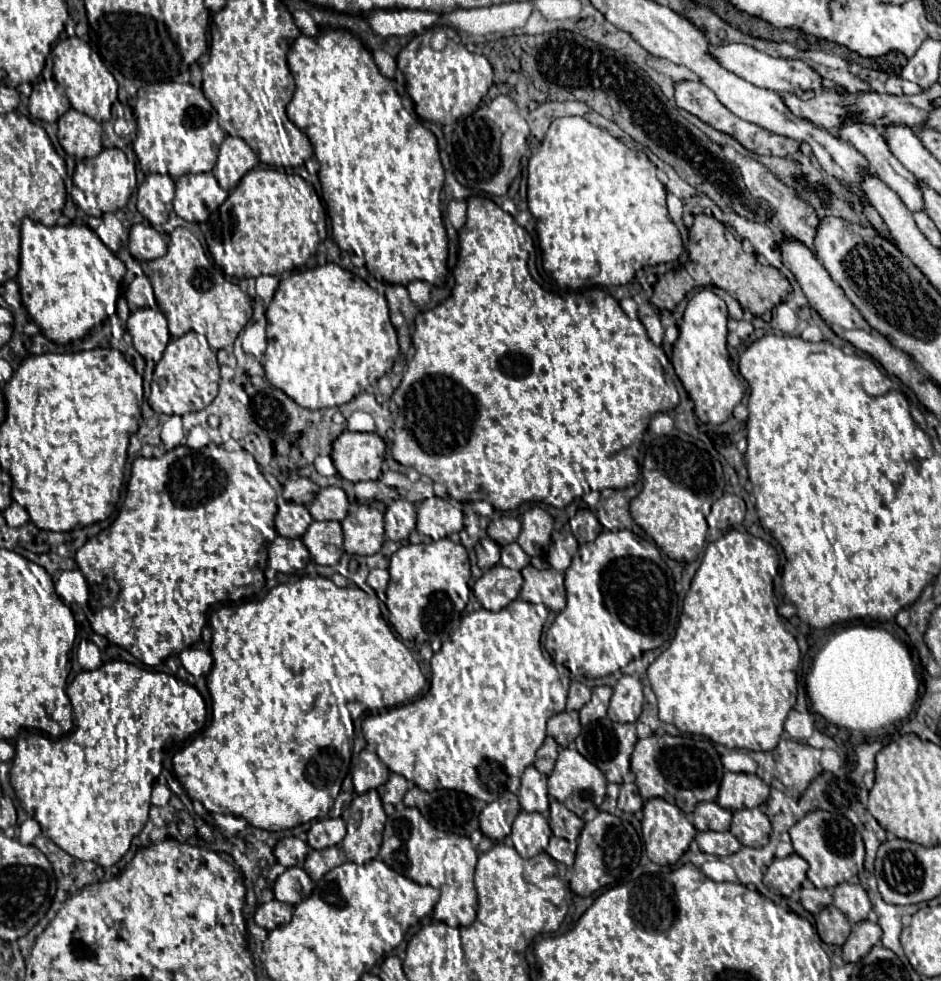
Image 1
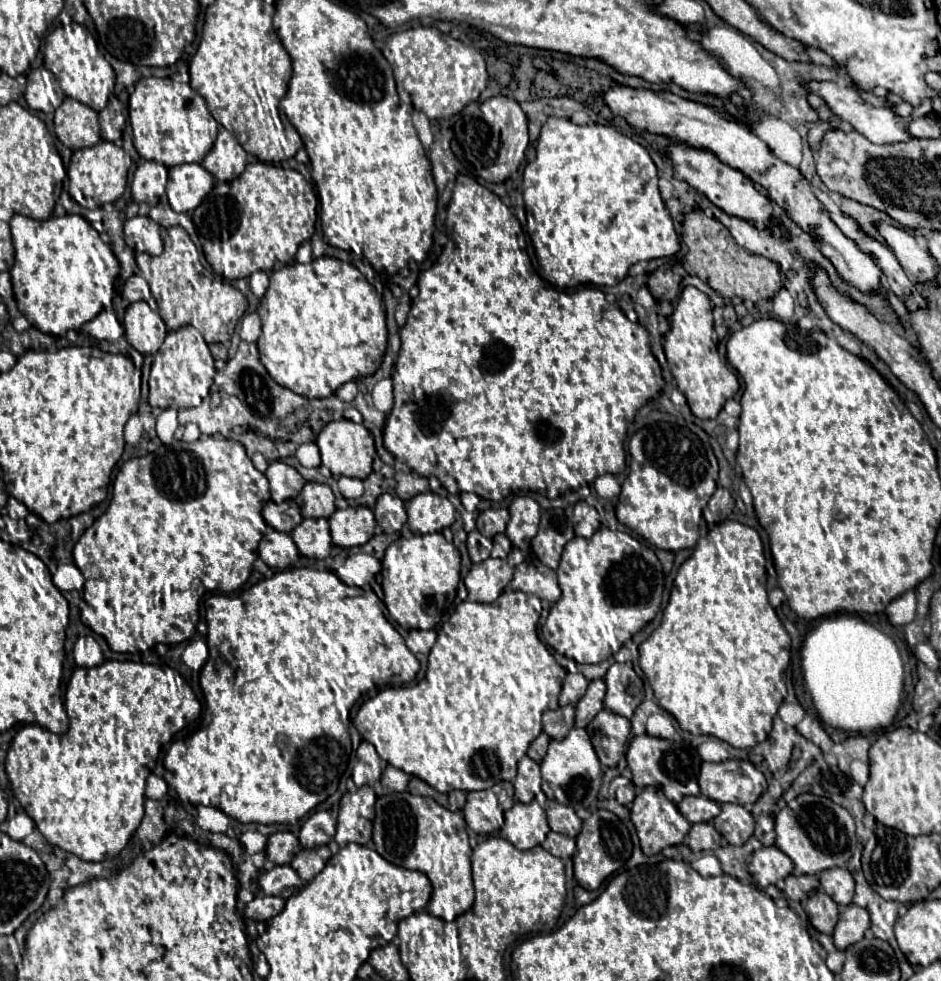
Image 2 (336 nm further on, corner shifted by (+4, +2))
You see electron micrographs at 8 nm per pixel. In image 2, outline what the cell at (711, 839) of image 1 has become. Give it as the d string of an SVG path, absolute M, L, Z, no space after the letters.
M711 822L693 824L689 830L687 844L695 854L707 852L707 850L717 850L721 846L721 834L715 830L715 826Z

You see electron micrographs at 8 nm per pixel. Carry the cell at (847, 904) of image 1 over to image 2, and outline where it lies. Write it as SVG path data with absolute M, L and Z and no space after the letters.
M843 868L823 870L823 874L819 874L819 880L823 880L823 890L839 906L849 906L853 902L855 880L853 880L853 876L847 870L843 870Z

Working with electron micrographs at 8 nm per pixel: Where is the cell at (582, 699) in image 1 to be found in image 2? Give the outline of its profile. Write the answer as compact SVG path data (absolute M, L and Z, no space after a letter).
M567 674L567 678L563 680L559 706L567 706L567 704L575 706L585 694L585 690L587 690L587 680L583 674Z

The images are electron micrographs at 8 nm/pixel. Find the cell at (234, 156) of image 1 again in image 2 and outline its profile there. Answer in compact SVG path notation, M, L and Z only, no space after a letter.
M223 126L219 128L219 136L215 140L213 150L203 160L205 170L213 174L217 182L231 182L239 178L239 174L247 166L247 152L237 142L235 134L227 132Z

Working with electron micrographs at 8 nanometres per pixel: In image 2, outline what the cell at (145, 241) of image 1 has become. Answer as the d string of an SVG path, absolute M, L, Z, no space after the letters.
M135 216L125 222L125 244L135 252L159 256L163 252L161 228L149 216Z

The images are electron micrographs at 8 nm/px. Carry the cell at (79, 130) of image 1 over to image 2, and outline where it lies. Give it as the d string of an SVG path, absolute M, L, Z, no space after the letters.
M65 98L55 110L54 127L57 138L71 150L95 146L101 140L97 112L73 98Z

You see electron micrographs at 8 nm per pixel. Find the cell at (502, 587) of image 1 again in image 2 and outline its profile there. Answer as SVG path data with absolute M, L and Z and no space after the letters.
M487 558L481 564L475 564L465 578L469 600L473 602L495 602L505 586L513 578L513 568L507 560Z

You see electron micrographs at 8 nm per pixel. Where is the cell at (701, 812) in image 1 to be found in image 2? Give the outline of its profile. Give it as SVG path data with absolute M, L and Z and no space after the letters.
M685 796L679 804L679 812L691 822L711 822L719 814L719 804L705 796Z

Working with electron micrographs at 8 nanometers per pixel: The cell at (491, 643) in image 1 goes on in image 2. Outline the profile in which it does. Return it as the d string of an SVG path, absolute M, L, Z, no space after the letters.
M503 592L495 602L491 604L479 604L479 602L461 602L453 616L441 626L437 632L437 642L431 648L431 654L428 656L427 672L423 680L418 681L413 686L385 687L375 698L369 698L367 702L361 704L353 724L363 736L363 740L371 742L377 748L377 754L381 760L389 762L391 766L421 778L429 786L433 786L439 792L451 792L451 790L487 790L495 786L497 782L511 782L517 776L517 762L527 754L529 744L539 736L541 732L541 714L549 708L557 708L557 698L562 689L563 679L567 672L561 668L555 658L549 654L545 644L539 640L538 622L542 611L541 601L537 597L532 597L523 592Z

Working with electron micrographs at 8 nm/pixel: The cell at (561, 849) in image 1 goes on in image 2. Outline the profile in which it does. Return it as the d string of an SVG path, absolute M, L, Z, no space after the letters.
M553 831L547 834L541 846L557 858L571 858L576 851L574 838L567 838L567 836Z

